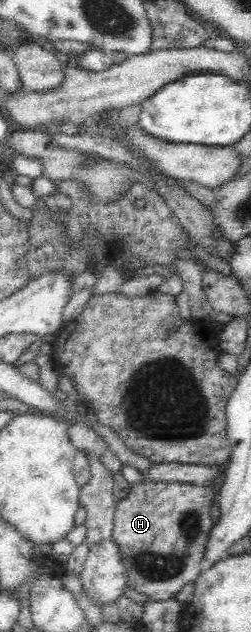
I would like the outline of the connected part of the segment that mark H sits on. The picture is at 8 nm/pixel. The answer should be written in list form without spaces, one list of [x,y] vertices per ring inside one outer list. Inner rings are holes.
[[[175,481],[131,486],[125,499],[116,503],[110,538],[117,544],[128,587],[149,600],[166,600],[199,576],[203,545],[214,524],[209,516],[214,495],[211,487]]]

